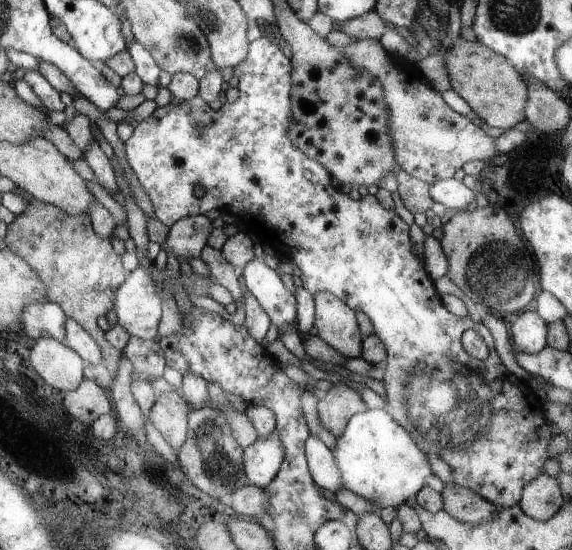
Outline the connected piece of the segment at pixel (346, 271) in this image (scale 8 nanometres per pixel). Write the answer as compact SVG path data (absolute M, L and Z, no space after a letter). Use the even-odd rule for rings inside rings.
M264 35L257 38L250 43L250 51L248 57L245 57L238 67L233 68L233 76L238 78L237 89L239 97L234 103L226 103L218 111L214 111L210 106L198 95L185 101L179 107L174 107L172 104L167 106L160 106L142 122L133 129L133 134L130 139L127 139L123 144L125 147L126 157L132 171L136 173L136 177L140 185L146 191L150 201L152 202L156 218L166 224L166 227L171 228L179 219L208 213L212 209L218 209L222 213L229 213L238 218L238 224L252 237L256 237L265 249L269 249L278 256L285 256L291 259L294 263L297 273L302 280L302 285L312 294L321 294L328 292L338 296L346 304L349 304L354 311L365 313L368 319L372 322L374 333L384 343L387 351L387 360L384 362L384 385L385 385L385 407L389 414L393 416L398 423L401 424L406 431L411 431L417 438L417 443L421 444L423 451L429 458L429 463L433 464L434 473L440 477L444 484L452 484L460 486L461 488L473 491L486 501L497 505L500 509L511 508L518 506L521 501L521 495L525 486L536 479L542 469L548 455L548 443L552 439L552 425L544 413L544 399L540 395L536 395L528 385L527 381L520 380L514 377L500 361L500 357L496 355L494 349L494 339L492 333L486 325L475 322L470 316L458 317L450 313L444 307L443 301L440 301L438 291L434 289L432 279L428 277L428 273L424 271L422 261L414 253L412 253L412 243L410 243L410 235L408 235L408 225L396 217L396 213L390 209L382 207L382 204L371 194L363 192L363 197L358 201L352 201L348 197L348 193L344 195L342 190L338 187L332 186L333 176L322 167L321 163L314 161L310 156L307 156L299 149L293 146L290 138L287 136L287 127L289 124L290 115L290 90L292 87L291 80L291 61L284 56L282 50L278 46L271 43ZM202 186L205 189L203 197L197 197L194 194L196 187ZM466 329L474 329L481 334L489 349L489 354L484 361L470 357L462 343L460 337Z

